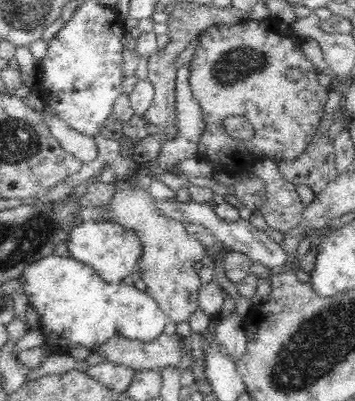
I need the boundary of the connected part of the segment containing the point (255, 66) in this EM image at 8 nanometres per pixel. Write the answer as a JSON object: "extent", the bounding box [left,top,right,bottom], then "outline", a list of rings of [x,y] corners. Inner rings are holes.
{"extent":[189,17,330,173],"outline":[[[271,17],[259,22],[247,19],[240,25],[220,24],[206,29],[194,51],[189,66],[189,80],[194,99],[199,101],[205,123],[202,137],[197,147],[198,156],[212,163],[224,173],[250,171],[254,157],[266,157],[282,161],[294,161],[312,142],[319,121],[325,116],[325,105],[330,87],[318,84],[318,70],[302,51],[302,38],[296,37],[291,27]],[[294,67],[302,72],[301,79],[288,80],[286,71]],[[234,115],[244,116],[255,127],[256,135],[252,141],[234,139],[226,134],[224,119]]]}

